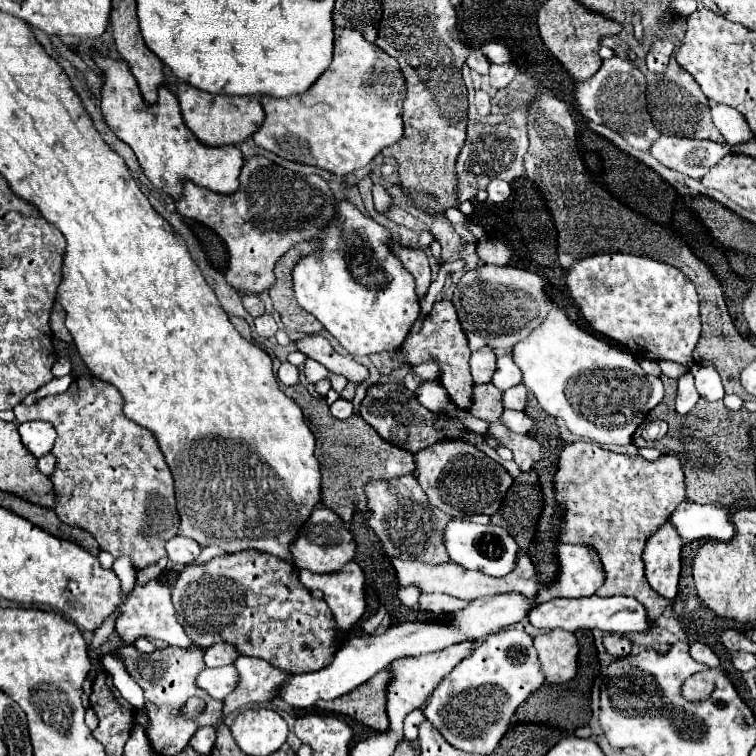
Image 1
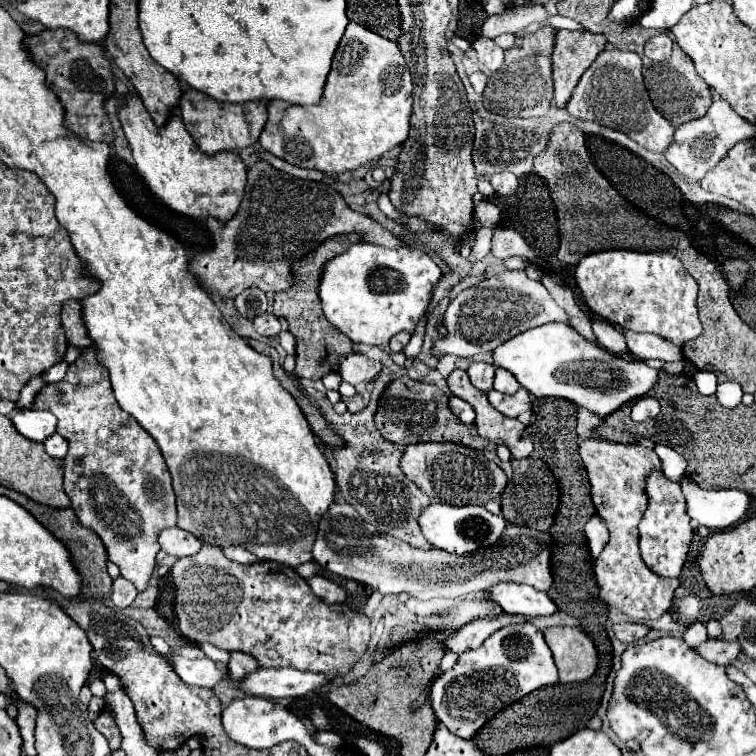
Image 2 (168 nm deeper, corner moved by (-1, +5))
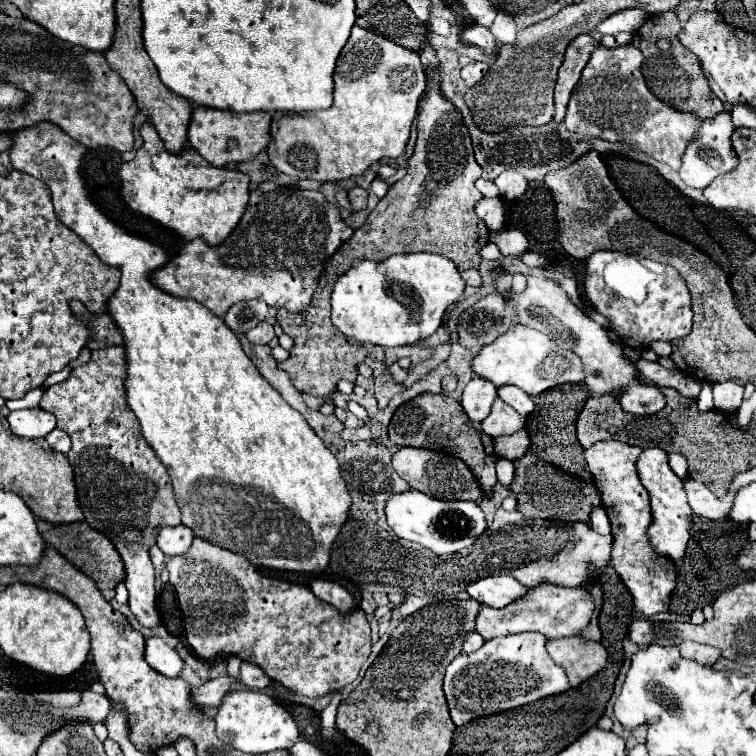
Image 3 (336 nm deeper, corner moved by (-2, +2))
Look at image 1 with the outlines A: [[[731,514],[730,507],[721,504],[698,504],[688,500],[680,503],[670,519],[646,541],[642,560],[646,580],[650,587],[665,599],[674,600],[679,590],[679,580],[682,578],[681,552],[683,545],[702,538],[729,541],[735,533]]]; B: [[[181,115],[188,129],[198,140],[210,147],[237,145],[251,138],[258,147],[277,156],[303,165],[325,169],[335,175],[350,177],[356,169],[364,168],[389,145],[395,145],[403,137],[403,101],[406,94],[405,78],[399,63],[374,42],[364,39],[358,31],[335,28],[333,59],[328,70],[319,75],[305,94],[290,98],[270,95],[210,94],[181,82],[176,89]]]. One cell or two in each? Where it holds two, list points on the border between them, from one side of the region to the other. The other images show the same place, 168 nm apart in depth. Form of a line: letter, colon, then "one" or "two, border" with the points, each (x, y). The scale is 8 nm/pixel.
A: two, border (669, 520), (677, 533), (677, 537), (683, 544)
B: two, border (259, 96), (264, 117), (251, 137)

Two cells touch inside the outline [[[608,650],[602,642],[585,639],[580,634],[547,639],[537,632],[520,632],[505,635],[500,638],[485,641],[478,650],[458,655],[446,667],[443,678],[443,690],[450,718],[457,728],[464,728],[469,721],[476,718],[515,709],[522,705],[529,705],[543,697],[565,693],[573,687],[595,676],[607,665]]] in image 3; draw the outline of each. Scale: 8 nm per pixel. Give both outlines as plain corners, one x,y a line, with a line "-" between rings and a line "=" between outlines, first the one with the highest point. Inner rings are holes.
520,632
485,641
478,650
458,655
446,667
443,678
443,690
450,718
457,728
464,728
476,718
529,705
543,697
559,695
571,689
564,669
554,663
546,650
547,638
537,632
=
580,634
547,639
546,650
566,672
571,688
591,679
607,665
608,650
602,642
585,639

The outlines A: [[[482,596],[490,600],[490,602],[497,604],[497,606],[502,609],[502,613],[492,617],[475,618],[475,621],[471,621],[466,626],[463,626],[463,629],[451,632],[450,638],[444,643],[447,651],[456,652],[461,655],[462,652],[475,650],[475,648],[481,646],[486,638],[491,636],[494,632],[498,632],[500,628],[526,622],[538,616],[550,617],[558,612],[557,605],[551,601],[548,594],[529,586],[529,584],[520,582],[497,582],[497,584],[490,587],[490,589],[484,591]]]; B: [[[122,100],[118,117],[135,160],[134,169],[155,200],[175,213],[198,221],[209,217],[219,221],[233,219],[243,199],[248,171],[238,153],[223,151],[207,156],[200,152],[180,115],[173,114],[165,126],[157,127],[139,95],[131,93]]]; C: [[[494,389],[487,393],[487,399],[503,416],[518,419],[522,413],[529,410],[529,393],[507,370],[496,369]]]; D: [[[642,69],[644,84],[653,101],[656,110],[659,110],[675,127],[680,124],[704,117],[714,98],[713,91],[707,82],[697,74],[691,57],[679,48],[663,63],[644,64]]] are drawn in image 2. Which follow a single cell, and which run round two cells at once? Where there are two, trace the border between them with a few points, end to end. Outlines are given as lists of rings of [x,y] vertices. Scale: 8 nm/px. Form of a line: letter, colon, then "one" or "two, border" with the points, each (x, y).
A: two, border (502, 611), (522, 614), (529, 619)
B: one
C: two, border (521, 388), (515, 393), (510, 394), (494, 389)
D: one

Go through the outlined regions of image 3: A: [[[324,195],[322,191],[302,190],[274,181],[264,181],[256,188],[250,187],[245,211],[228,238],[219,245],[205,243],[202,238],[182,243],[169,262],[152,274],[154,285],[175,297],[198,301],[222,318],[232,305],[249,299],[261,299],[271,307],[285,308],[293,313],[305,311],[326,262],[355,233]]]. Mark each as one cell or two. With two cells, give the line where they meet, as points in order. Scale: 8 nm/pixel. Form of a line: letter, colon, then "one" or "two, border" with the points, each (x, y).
A: one

